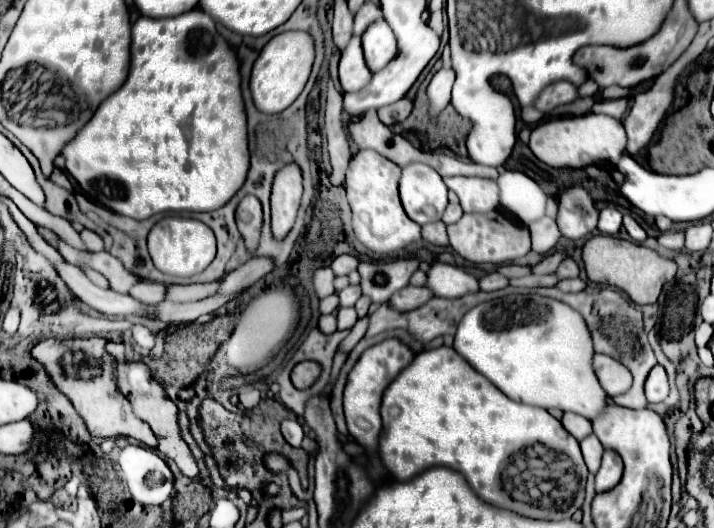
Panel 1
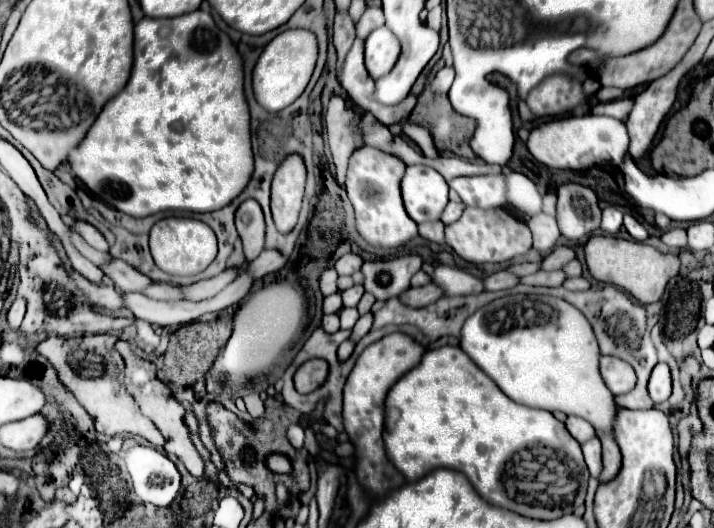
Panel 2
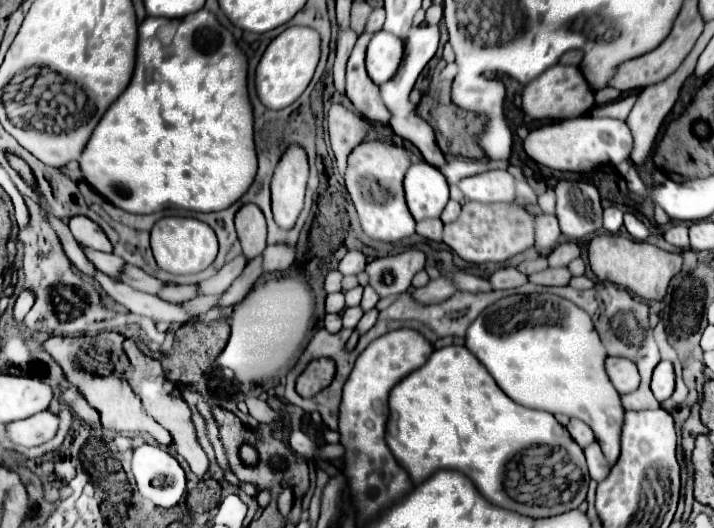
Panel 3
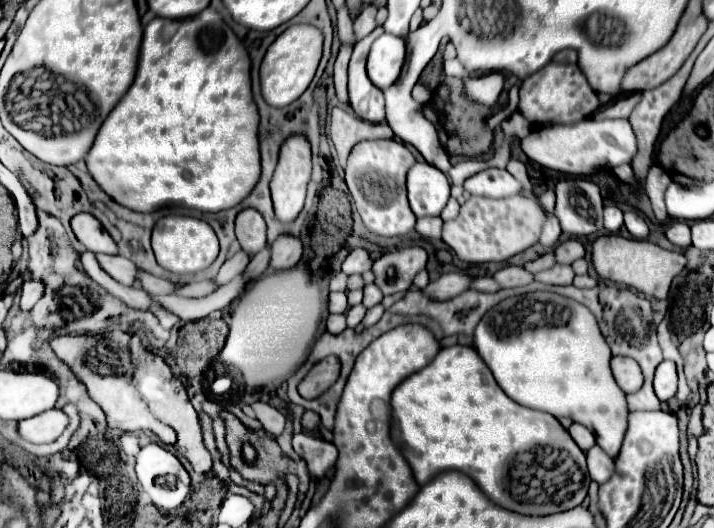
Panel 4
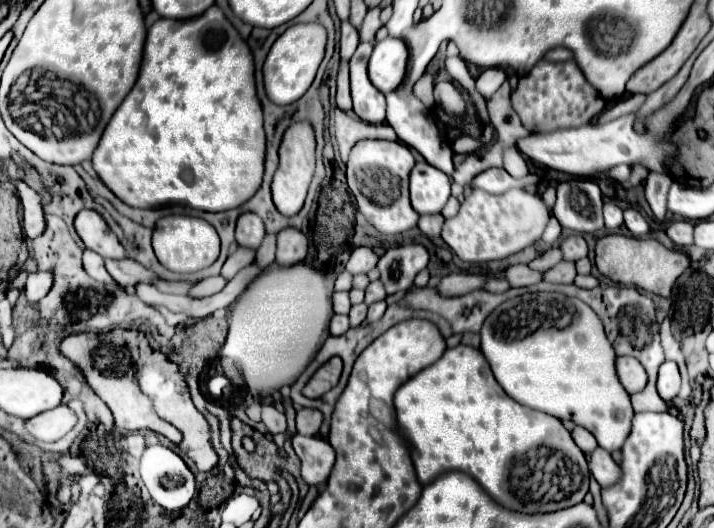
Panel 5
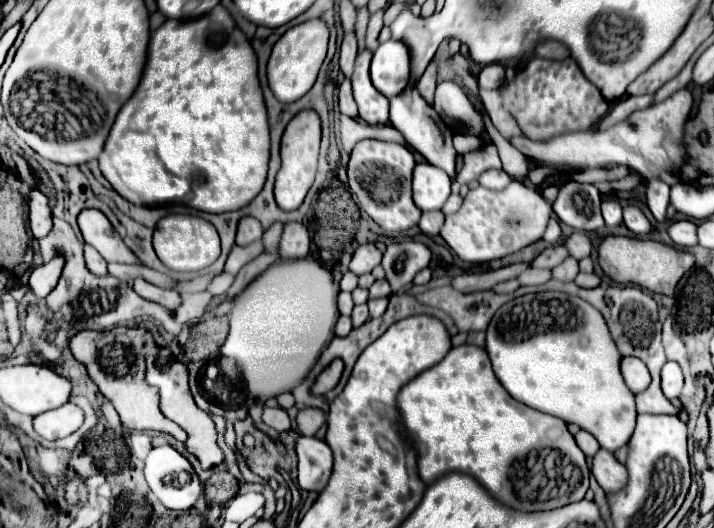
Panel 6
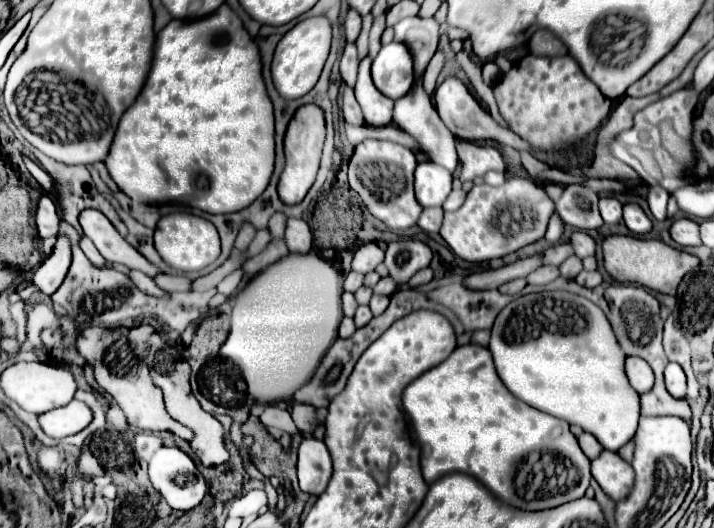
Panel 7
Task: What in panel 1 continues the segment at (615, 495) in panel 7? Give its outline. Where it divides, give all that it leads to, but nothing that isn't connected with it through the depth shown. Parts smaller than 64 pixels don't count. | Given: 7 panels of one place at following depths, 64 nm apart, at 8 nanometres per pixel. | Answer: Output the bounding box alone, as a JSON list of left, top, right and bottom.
[580,436,602,474]

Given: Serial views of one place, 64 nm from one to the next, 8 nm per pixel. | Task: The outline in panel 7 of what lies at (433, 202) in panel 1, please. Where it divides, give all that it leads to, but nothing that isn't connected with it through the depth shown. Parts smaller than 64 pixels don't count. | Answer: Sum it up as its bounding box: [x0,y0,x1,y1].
[414,160,452,208]

